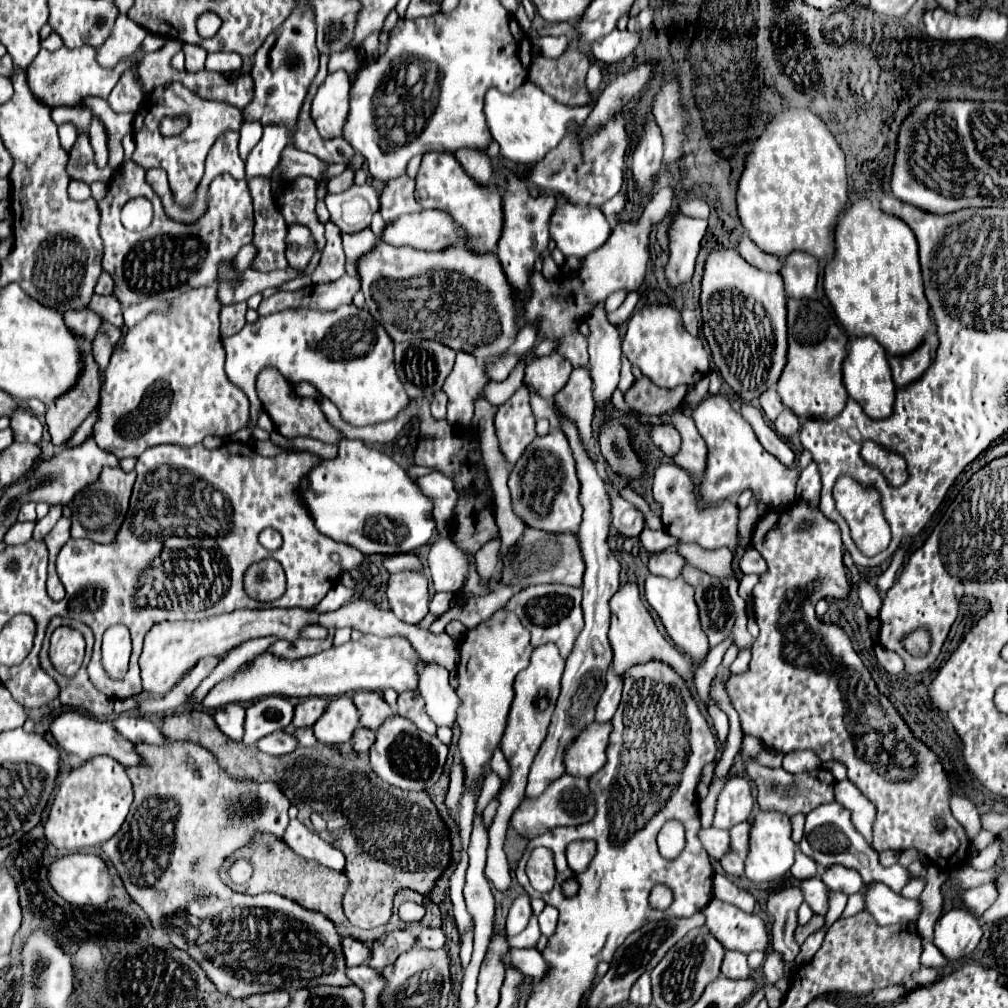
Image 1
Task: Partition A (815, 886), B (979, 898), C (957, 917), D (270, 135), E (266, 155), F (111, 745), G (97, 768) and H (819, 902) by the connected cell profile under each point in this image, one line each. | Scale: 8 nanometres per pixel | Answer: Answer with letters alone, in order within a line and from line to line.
A H
B
C
D E
F
G

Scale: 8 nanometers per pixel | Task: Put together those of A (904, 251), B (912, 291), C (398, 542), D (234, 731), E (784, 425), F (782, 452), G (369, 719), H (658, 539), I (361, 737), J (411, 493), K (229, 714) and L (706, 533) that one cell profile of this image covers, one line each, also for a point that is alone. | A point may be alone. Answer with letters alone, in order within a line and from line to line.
A B
C J
D K
E
F
G
H
I
L

